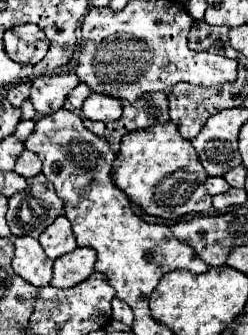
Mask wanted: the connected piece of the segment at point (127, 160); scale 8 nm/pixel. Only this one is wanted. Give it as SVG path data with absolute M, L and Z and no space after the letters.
M168 121L168 123L158 123L156 127L150 127L146 131L132 131L124 135L118 151L118 159L114 161L114 183L120 187L146 215L154 215L160 219L176 221L184 215L190 213L206 213L212 207L212 195L206 191L204 181L206 181L206 171L192 147L190 141L182 139L178 133L178 127Z

